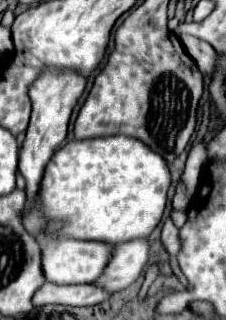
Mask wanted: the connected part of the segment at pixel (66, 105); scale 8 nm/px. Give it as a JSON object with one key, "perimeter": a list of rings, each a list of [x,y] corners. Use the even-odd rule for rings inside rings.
{"perimeter":[[[45,73],[45,77],[39,77],[33,83],[31,89],[31,97],[33,97],[33,115],[31,115],[31,123],[27,129],[27,137],[23,141],[21,147],[21,155],[19,155],[19,171],[25,177],[25,193],[27,193],[27,205],[31,209],[41,209],[41,179],[43,179],[43,171],[47,167],[47,163],[51,161],[53,153],[61,147],[61,143],[67,137],[67,127],[69,127],[69,117],[71,111],[77,103],[77,99],[81,97],[85,89],[85,79],[77,77],[75,73]]]}

